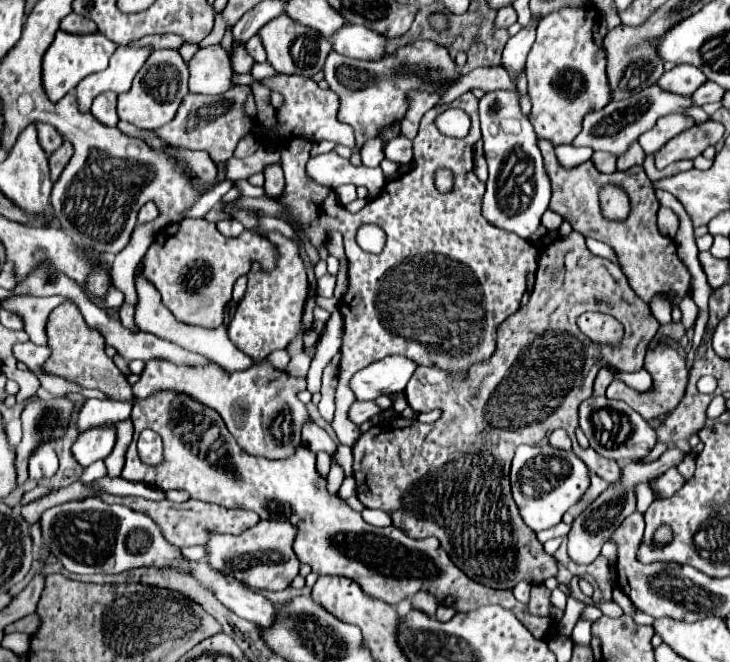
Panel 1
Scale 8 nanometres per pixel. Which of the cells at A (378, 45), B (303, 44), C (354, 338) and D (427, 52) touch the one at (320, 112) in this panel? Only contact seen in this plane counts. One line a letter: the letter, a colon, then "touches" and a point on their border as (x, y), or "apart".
A: apart
B: touches (295, 74)
C: touches (298, 137)
D: touches (340, 120)

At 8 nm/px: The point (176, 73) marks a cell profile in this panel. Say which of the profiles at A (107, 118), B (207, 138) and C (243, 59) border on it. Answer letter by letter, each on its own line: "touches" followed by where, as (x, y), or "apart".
A: touches (116, 107)
B: touches (175, 115)
C: apart

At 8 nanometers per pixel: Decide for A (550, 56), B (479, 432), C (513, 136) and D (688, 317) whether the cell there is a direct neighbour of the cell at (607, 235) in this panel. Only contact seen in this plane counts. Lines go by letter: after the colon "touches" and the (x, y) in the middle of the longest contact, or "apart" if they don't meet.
A: touches (547, 139)
B: touches (630, 285)
C: touches (546, 171)
D: touches (681, 297)

